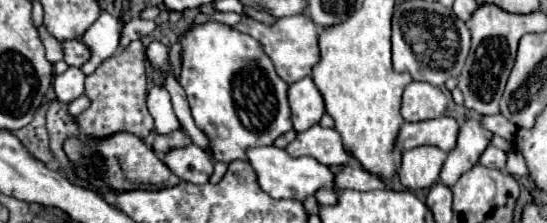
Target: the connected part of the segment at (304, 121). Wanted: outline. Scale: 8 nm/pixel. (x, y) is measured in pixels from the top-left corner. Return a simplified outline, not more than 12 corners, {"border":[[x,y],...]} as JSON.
{"border":[[309,76],[289,86],[295,132],[325,114],[323,96]]}

